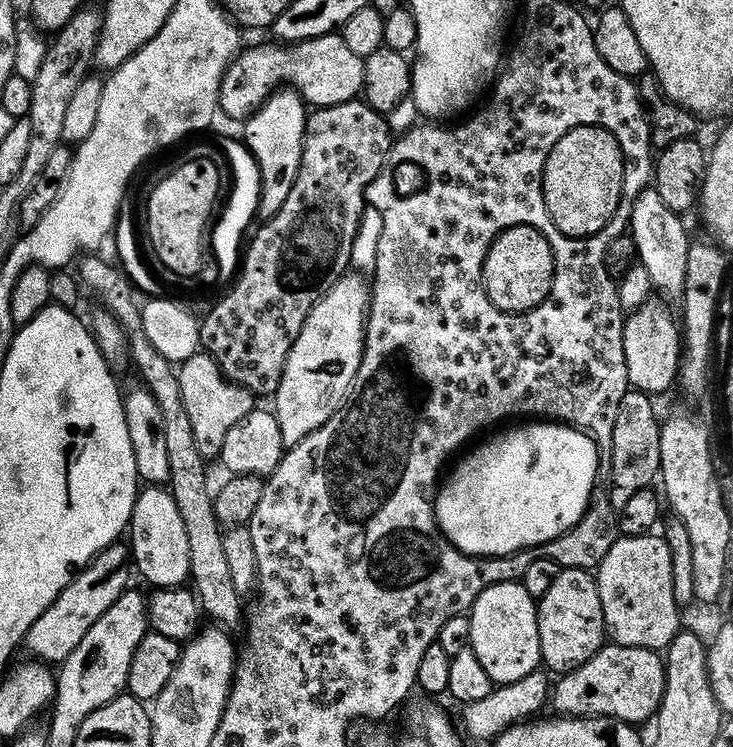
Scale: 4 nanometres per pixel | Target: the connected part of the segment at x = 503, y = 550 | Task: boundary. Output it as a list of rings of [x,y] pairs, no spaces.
[[[520,422],[517,428],[508,428],[505,432],[500,432],[497,436],[492,436],[489,440],[484,440],[473,452],[465,451],[463,455],[455,461],[456,469],[452,472],[452,477],[448,481],[445,479],[439,485],[434,497],[436,506],[436,521],[441,533],[449,540],[455,548],[462,550],[467,556],[511,556],[514,552],[521,550],[535,549],[538,544],[546,544],[549,540],[556,540],[562,533],[573,528],[574,525],[584,516],[584,511],[594,495],[596,484],[596,471],[602,468],[602,452],[596,447],[593,437],[586,432],[581,432],[579,428],[572,428],[568,424],[559,422]]]

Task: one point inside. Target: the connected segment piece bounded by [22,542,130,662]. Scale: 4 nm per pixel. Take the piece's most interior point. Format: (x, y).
(94, 588)

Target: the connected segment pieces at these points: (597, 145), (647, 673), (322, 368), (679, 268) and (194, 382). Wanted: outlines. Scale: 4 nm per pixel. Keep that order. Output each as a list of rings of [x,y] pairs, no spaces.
[[[597,124],[568,130],[543,164],[543,201],[553,229],[561,236],[587,238],[604,229],[624,191],[624,155],[614,134]]]
[[[605,643],[603,648],[594,654],[582,666],[563,673],[555,681],[554,691],[550,696],[550,708],[556,716],[608,716],[612,720],[621,720],[633,726],[640,726],[643,720],[651,721],[664,697],[666,674],[664,673],[663,655],[655,648],[639,648],[638,646],[622,646]]]
[[[345,274],[334,281],[330,291],[310,310],[286,358],[286,366],[282,370],[282,378],[274,394],[274,411],[278,426],[282,430],[282,442],[286,446],[302,442],[302,438],[314,434],[314,430],[326,423],[344,403],[364,353],[364,325],[368,318],[369,303],[370,288],[365,277],[360,274]]]
[[[655,186],[643,188],[632,204],[630,235],[636,243],[638,262],[646,266],[653,289],[664,298],[679,298],[684,292],[690,237],[680,220],[683,220],[681,213],[670,210],[670,206],[662,202],[662,194],[658,194]]]
[[[197,350],[190,358],[179,361],[176,377],[182,390],[182,406],[186,406],[186,418],[190,418],[190,430],[194,430],[194,442],[200,455],[205,458],[219,457],[230,426],[237,424],[238,418],[250,414],[254,406],[251,390],[228,379],[219,362],[203,350]]]

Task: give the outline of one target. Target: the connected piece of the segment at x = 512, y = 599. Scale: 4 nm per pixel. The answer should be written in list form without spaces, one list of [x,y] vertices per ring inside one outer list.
[[[511,580],[488,584],[480,591],[467,615],[470,618],[470,646],[474,654],[478,654],[478,662],[482,662],[486,674],[490,674],[493,685],[518,682],[518,678],[526,678],[526,674],[541,667],[536,600],[526,594],[523,583]]]

